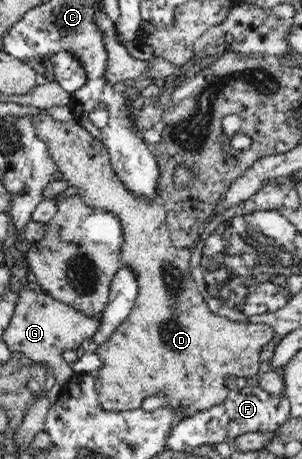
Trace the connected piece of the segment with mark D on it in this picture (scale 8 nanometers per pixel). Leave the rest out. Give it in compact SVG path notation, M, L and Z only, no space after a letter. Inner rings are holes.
M44 112L32 118L36 134L48 144L48 154L56 164L56 173L52 175L51 181L68 180L69 186L79 189L78 196L86 205L112 212L120 218L124 234L121 264L122 267L133 269L138 277L138 296L130 316L122 321L122 325L109 340L98 344L95 351L101 361L97 378L101 382L99 401L102 409L112 412L138 409L144 399L158 393L164 393L170 400L166 407L180 410L186 417L220 405L230 391L225 385L228 375L234 377L232 382L235 383L236 379L241 382L258 373L261 349L275 336L274 330L267 324L234 322L210 310L205 301L203 287L197 285L193 279L191 250L173 245L166 226L166 212L156 201L142 200L122 185L122 180L118 179L111 164L109 152L100 139L84 129L75 119L58 121Z

